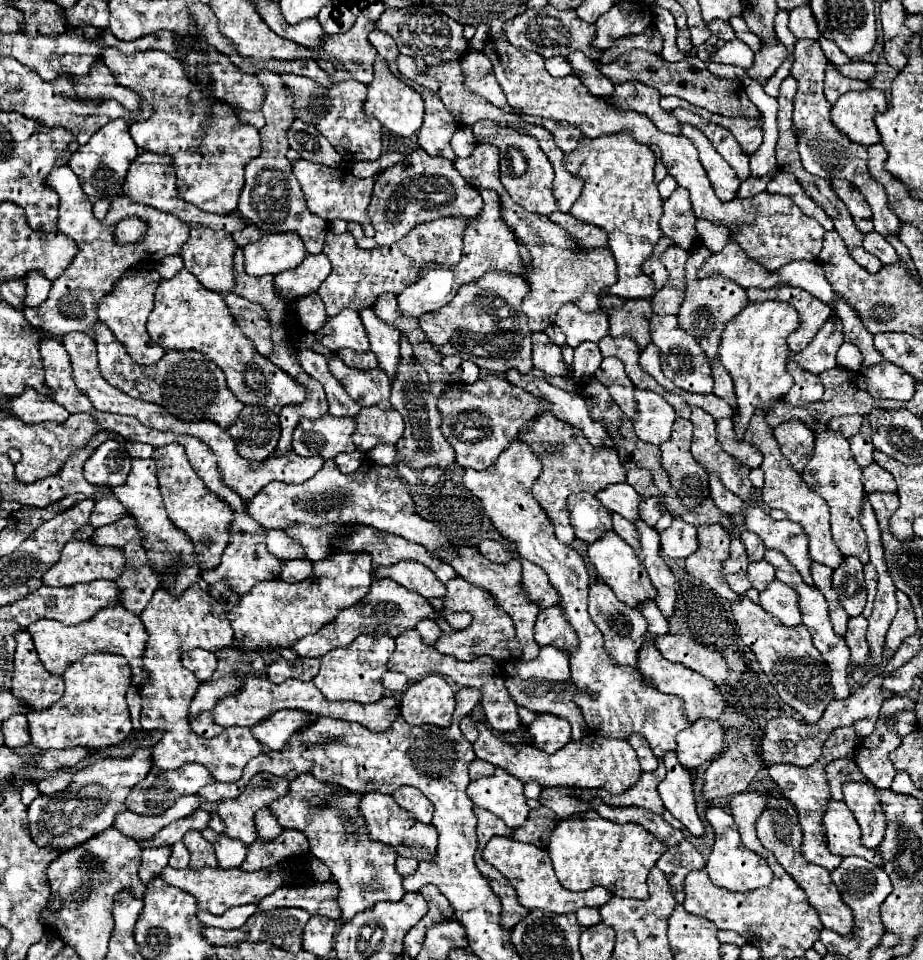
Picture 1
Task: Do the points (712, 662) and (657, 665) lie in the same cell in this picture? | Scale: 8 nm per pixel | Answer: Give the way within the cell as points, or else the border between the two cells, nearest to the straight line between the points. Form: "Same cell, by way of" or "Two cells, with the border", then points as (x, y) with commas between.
Two cells, with the border (653, 638), (655, 646), (667, 660), (683, 664), (685, 668), (690, 668), (693, 672), (702, 674), (705, 678), (712, 680), (718, 685)

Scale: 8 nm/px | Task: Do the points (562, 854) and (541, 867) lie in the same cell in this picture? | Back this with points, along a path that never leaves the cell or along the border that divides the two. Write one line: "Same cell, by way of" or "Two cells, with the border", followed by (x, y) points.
Two cells, with the border (546, 849), (552, 860), (557, 880), (565, 888), (568, 888), (571, 892), (582, 892), (602, 886), (610, 890), (614, 895)

